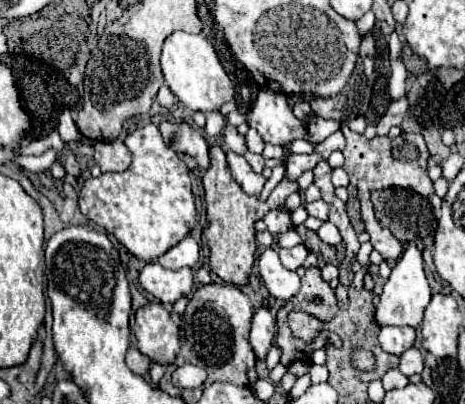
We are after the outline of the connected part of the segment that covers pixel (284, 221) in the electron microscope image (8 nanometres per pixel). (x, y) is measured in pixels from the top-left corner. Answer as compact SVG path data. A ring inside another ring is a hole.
M276 208L276 210L270 210L266 216L264 216L264 222L268 226L268 230L272 232L272 236L276 236L278 232L286 232L292 228L292 220L290 220L290 214L286 208Z

